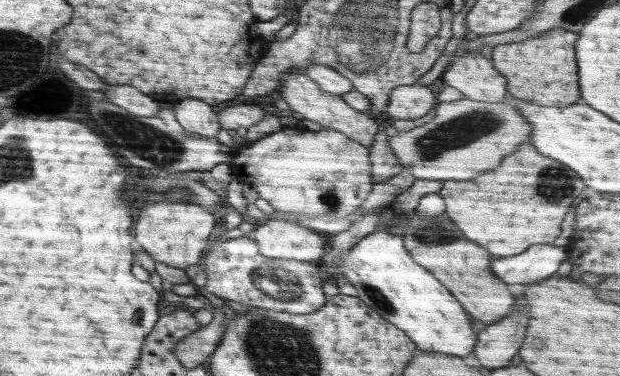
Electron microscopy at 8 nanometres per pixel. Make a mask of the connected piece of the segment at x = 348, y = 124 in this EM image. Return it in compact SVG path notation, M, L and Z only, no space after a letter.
M292 71L284 74L281 80L281 98L291 107L291 110L301 113L305 119L319 123L325 129L338 130L347 135L347 138L358 142L367 149L371 149L374 136L379 126L374 118L365 113L353 110L340 96L331 95L321 90L304 72Z

